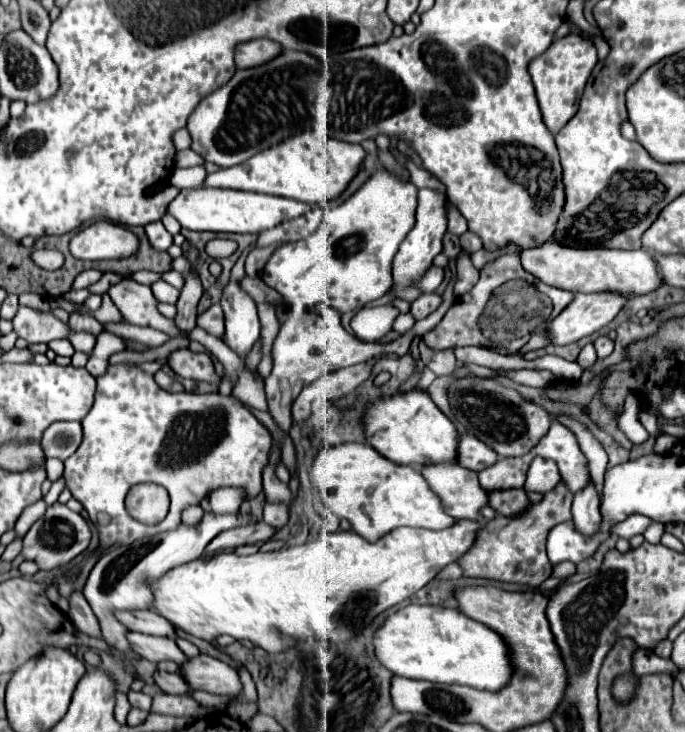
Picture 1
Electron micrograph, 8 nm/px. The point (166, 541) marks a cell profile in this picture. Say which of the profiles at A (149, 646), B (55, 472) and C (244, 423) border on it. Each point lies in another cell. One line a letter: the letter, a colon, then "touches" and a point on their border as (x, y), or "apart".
A: touches (128, 640)
B: apart
C: touches (141, 536)

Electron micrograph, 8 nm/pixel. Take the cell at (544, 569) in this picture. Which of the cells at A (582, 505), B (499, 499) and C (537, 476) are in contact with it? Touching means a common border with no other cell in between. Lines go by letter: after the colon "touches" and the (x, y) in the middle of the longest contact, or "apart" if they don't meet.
A: touches (570, 508)
B: touches (513, 515)
C: touches (552, 488)

